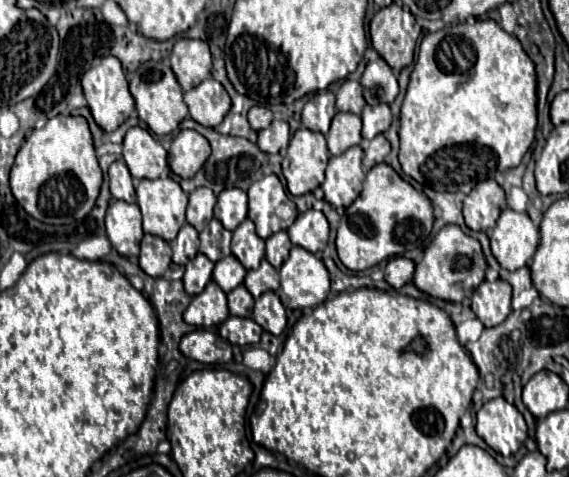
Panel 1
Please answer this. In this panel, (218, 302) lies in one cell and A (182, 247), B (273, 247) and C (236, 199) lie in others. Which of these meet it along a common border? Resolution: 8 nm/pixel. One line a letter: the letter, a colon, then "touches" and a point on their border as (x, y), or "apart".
A: apart
B: apart
C: apart

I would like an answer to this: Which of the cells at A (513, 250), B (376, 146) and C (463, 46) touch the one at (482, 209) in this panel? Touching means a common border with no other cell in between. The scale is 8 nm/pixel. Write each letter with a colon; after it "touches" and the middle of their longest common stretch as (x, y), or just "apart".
A: touches (497, 219)
B: apart
C: touches (476, 183)

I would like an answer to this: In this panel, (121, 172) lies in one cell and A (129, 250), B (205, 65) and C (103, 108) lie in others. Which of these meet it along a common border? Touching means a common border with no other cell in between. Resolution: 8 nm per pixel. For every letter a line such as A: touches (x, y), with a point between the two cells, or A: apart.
A: touches (124, 200)
B: apart
C: apart

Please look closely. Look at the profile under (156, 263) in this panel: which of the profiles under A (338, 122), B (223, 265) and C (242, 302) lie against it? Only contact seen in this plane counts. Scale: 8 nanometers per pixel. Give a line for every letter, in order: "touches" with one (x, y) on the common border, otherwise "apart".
A: apart
B: apart
C: apart

